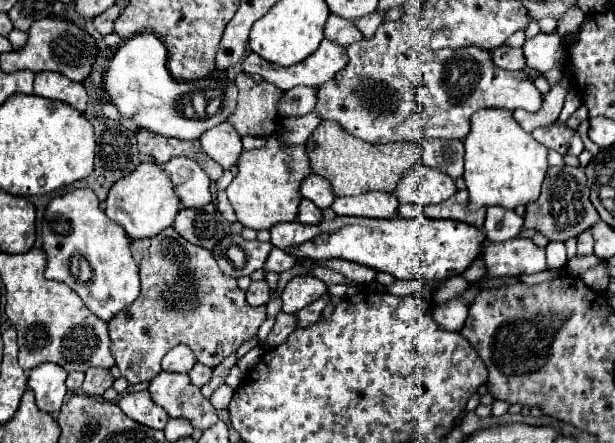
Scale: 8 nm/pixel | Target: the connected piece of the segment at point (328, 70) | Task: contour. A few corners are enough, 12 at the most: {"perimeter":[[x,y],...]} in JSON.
{"perimeter":[[328,39],[320,49],[282,67],[250,53],[244,73],[258,73],[280,91],[320,87],[348,61],[342,45]]}

